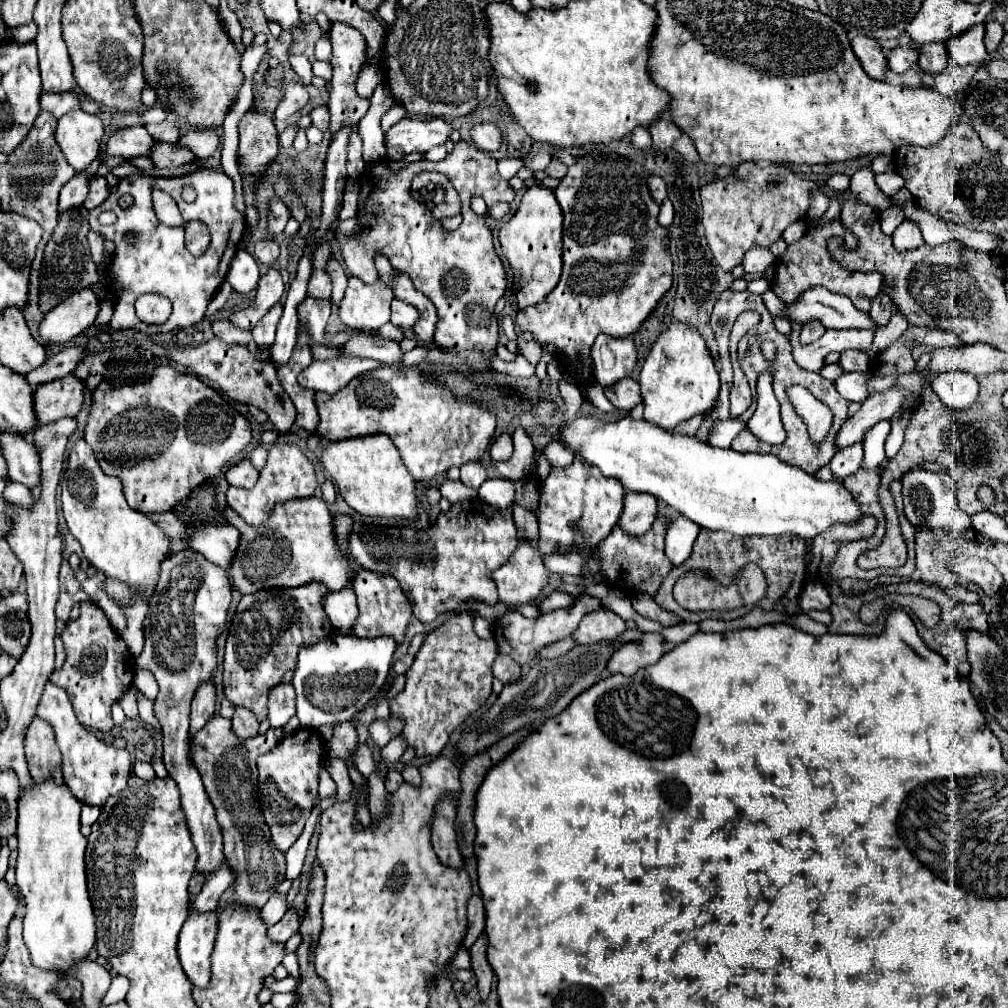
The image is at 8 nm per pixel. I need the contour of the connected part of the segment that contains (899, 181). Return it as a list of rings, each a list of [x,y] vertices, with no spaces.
[[[886,171],[886,173],[876,175],[876,185],[878,185],[878,189],[882,193],[894,195],[898,189],[904,187],[904,179],[896,171]]]

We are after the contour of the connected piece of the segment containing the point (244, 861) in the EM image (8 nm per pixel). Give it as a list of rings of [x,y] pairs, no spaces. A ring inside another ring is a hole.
[[[214,715],[204,729],[192,739],[192,761],[202,775],[206,793],[216,809],[216,819],[224,835],[224,859],[234,873],[234,883],[220,895],[216,915],[226,905],[242,905],[248,909],[262,909],[276,885],[284,881],[284,855],[272,845],[268,825],[264,823],[262,809],[258,805],[258,767],[256,759],[272,751],[284,737],[282,729],[270,727],[264,735],[240,739],[232,731],[232,721],[222,715]]]

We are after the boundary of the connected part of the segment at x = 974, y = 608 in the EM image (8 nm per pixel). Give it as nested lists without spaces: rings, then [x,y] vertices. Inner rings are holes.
[[[916,583],[916,595],[922,595],[922,597],[930,597],[932,601],[936,601],[942,609],[942,619],[940,623],[934,627],[934,629],[926,629],[918,619],[916,621],[916,629],[918,629],[918,635],[922,637],[922,641],[928,645],[928,649],[940,653],[964,679],[970,675],[972,667],[970,667],[970,661],[968,661],[968,651],[966,651],[966,635],[964,631],[978,631],[978,633],[984,633],[988,635],[988,623],[986,623],[986,613],[982,609],[980,603],[974,603],[974,605],[966,605],[966,603],[960,603],[952,597],[948,597],[940,587],[934,587],[934,585],[926,585],[926,583]]]

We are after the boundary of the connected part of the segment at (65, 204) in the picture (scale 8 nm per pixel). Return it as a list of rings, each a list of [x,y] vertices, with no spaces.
[[[76,173],[60,191],[60,199],[58,199],[58,213],[64,213],[72,207],[82,205],[84,197],[86,197],[86,189],[88,189],[88,179],[92,175],[86,173]]]

